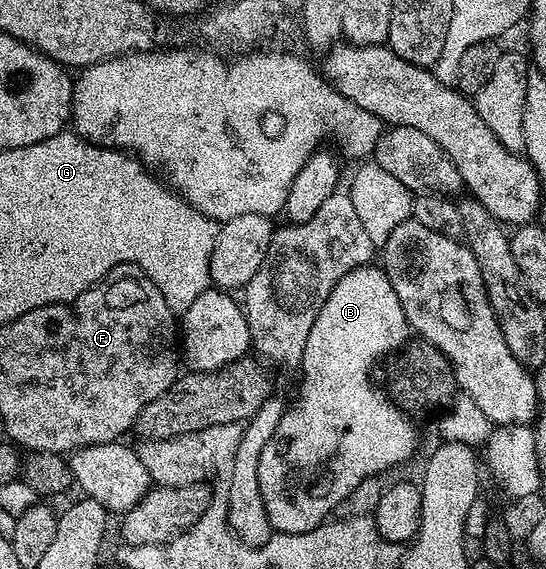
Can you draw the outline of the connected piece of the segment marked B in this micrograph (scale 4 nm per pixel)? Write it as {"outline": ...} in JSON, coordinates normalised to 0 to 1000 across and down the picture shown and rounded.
{"outline":[[[674,464],[658,467],[647,478],[639,478],[617,492],[610,513],[603,513],[603,527],[581,548],[581,562],[573,562],[573,576],[566,576],[566,598],[559,598],[555,613],[555,680],[548,685],[548,701],[520,719],[515,738],[507,745],[507,759],[485,780],[485,794],[478,794],[478,815],[471,815],[471,851],[478,858],[478,879],[485,879],[485,900],[493,900],[498,933],[513,938],[549,938],[566,935],[573,928],[590,924],[615,902],[619,889],[648,863],[665,844],[683,837],[701,837],[707,826],[731,819],[760,791],[760,749],[751,742],[747,729],[712,698],[711,687],[701,685],[687,673],[687,649],[700,629],[714,631],[725,619],[736,617],[747,599],[749,575],[742,541],[734,541],[734,527],[727,527],[727,513],[720,513],[720,499],[712,499],[712,485],[701,476],[700,466]]]}

